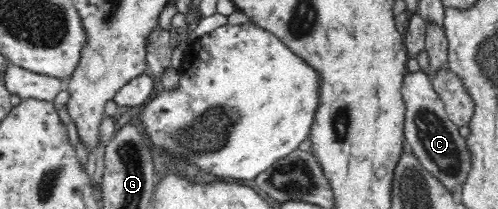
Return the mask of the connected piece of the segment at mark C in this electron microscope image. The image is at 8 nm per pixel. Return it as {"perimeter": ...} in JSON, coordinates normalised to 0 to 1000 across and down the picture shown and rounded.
{"perimeter":[[[847,335],[819,344],[809,378],[807,478],[809,502],[815,507],[809,641],[829,737],[904,923],[916,923],[916,904],[930,904],[952,799],[948,732],[936,665],[924,651],[922,612],[904,584],[892,493],[867,431],[861,354]]]}

